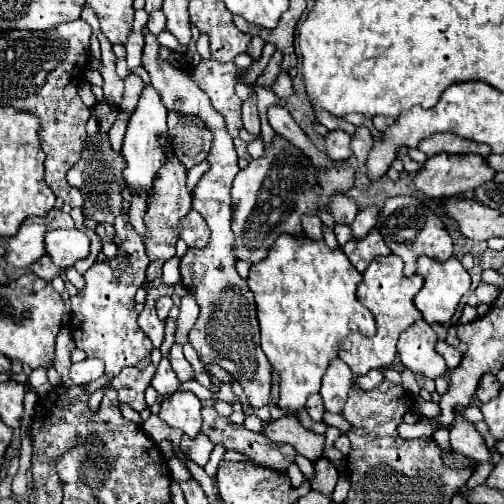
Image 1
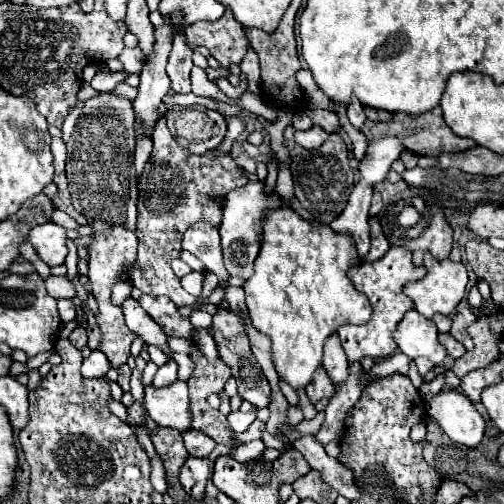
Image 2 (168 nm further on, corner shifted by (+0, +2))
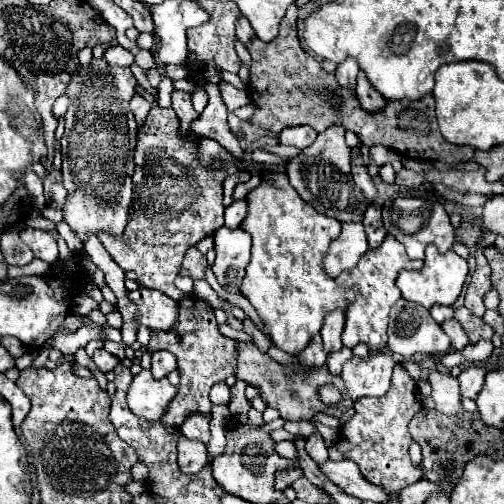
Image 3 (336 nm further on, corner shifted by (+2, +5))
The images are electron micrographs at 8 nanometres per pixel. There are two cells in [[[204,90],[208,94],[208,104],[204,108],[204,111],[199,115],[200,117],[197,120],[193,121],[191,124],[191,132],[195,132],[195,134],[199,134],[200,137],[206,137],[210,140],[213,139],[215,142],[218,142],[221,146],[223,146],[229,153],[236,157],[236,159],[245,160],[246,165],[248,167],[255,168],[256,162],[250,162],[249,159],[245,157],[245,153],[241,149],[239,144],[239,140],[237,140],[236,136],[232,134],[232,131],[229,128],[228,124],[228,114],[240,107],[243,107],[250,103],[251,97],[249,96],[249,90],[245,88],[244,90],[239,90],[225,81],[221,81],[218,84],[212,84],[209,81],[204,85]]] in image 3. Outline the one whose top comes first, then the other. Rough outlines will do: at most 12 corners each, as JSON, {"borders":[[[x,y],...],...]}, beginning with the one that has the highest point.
{"borders":[[[218,84],[204,85],[208,104],[191,132],[213,139],[255,168],[232,134]],[[221,81],[218,86],[229,112],[251,102],[247,88]]]}

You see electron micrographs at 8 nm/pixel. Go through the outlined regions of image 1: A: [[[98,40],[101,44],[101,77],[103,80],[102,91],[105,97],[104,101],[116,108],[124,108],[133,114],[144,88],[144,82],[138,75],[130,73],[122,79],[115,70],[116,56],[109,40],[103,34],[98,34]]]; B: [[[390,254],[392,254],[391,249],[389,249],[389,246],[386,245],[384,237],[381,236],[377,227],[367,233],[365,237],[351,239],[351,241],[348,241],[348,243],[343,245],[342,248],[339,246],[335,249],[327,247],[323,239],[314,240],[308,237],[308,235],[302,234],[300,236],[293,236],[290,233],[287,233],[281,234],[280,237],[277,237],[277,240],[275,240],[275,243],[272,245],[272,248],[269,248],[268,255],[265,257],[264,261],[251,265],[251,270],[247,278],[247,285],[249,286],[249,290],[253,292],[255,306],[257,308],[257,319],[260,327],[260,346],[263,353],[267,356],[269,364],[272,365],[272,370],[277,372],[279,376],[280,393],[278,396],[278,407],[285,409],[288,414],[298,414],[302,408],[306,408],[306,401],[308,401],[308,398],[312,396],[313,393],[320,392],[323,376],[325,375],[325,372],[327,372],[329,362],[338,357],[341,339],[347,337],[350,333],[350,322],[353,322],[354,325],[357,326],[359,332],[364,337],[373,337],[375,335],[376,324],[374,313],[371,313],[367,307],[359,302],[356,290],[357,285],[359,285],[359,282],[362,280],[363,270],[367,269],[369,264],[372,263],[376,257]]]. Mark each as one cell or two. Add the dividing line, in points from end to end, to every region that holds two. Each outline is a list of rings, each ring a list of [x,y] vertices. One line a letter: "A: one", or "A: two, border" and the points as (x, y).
A: two, border (124, 79), (119, 103), (120, 107)
B: two, border (342, 248), (344, 255), (361, 274)

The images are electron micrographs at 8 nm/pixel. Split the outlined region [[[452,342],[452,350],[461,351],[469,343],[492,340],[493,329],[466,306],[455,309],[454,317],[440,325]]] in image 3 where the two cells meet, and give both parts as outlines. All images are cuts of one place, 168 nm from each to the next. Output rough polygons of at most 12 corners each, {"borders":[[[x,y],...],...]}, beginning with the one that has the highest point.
{"borders":[[[466,306],[455,309],[472,344],[492,340],[493,329]],[[454,317],[440,326],[451,339],[452,350],[470,343],[463,326]]]}

